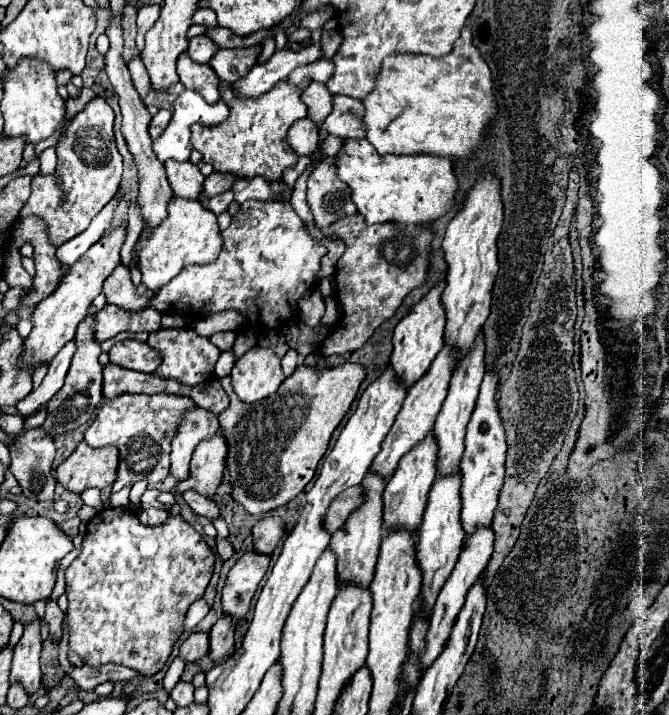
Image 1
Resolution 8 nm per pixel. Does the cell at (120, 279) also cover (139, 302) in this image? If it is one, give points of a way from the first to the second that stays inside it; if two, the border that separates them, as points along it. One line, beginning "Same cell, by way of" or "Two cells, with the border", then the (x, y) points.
Same cell, by way of (126, 287)

